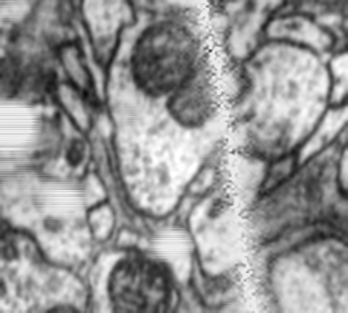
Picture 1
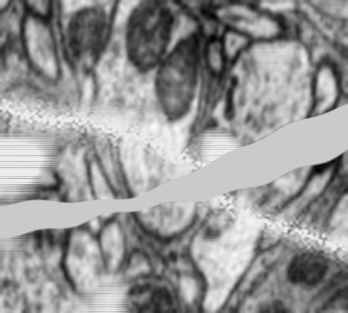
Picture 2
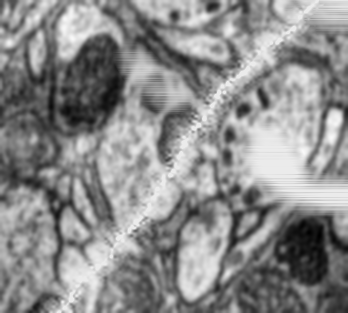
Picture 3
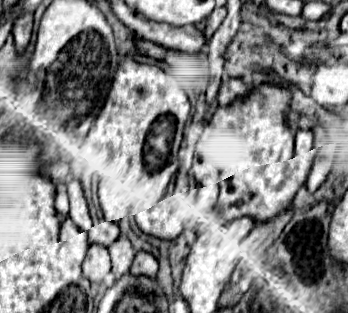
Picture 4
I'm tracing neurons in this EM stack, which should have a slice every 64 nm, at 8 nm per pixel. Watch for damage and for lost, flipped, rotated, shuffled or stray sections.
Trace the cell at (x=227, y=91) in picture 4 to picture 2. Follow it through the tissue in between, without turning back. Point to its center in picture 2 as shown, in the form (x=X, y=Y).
(x=232, y=43)

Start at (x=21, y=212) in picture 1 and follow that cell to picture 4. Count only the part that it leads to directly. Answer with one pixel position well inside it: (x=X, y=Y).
(x=97, y=266)

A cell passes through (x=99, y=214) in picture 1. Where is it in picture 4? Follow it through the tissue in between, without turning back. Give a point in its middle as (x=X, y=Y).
(x=122, y=254)

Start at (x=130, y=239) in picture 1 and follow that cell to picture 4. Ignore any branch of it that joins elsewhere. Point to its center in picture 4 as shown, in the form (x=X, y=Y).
(x=144, y=266)

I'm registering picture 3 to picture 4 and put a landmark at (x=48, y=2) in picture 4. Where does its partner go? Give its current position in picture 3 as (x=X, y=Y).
(x=61, y=10)

